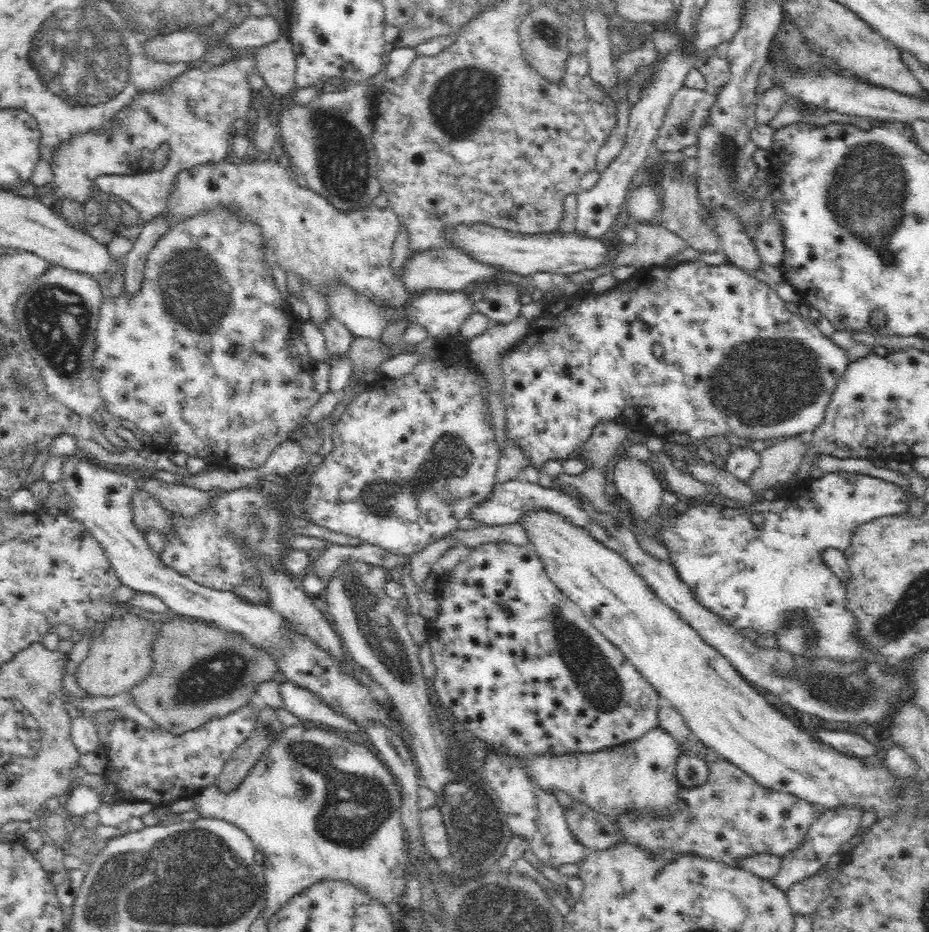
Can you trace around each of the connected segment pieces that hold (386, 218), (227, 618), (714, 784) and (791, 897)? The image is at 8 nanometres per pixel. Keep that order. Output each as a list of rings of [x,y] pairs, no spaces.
[[[249,159],[239,166],[228,162],[218,162],[218,164],[202,164],[202,166],[182,172],[172,190],[169,212],[176,220],[180,217],[192,216],[218,202],[237,206],[243,216],[257,222],[262,227],[264,236],[268,240],[266,257],[270,259],[271,266],[276,262],[284,271],[289,269],[297,273],[312,282],[318,291],[321,292],[319,283],[323,279],[338,274],[356,290],[369,296],[375,303],[382,303],[386,300],[386,303],[390,301],[392,305],[400,305],[409,298],[410,293],[404,288],[393,267],[393,242],[399,218],[389,204],[384,208],[368,205],[342,210],[341,207],[336,207],[333,203],[328,202],[315,190],[298,185],[294,181],[292,169],[284,160]]]
[[[68,457],[64,465],[64,476],[62,480],[65,481],[64,492],[72,497],[72,503],[74,503],[72,514],[76,519],[81,520],[82,525],[90,528],[94,537],[101,543],[102,548],[105,548],[106,555],[108,555],[114,571],[118,572],[117,575],[121,578],[123,584],[135,591],[147,592],[159,596],[170,609],[171,614],[178,614],[178,616],[186,616],[200,620],[203,619],[211,624],[216,624],[226,631],[244,635],[246,639],[254,640],[254,643],[266,643],[265,646],[280,644],[279,631],[283,630],[282,624],[285,622],[285,618],[280,613],[274,611],[271,607],[246,605],[246,603],[242,603],[240,597],[236,597],[232,591],[204,586],[188,575],[184,575],[173,567],[166,565],[158,554],[152,550],[145,536],[134,527],[130,505],[132,492],[137,488],[137,482],[140,481],[140,478],[143,476],[140,472],[132,472],[124,475],[116,471],[102,469],[90,464],[89,460],[84,457]]]
[[[693,735],[680,740],[678,744],[677,757],[685,754],[694,754],[704,760],[709,770],[707,782],[701,786],[684,787],[677,780],[674,802],[670,802],[668,806],[662,806],[662,810],[657,810],[656,806],[618,810],[618,814],[614,814],[613,819],[622,844],[638,846],[644,850],[644,853],[650,853],[650,857],[670,853],[674,857],[692,856],[727,864],[731,867],[740,867],[744,861],[759,854],[785,857],[792,853],[806,840],[814,822],[828,809],[821,802],[812,802],[788,790],[780,788],[774,790],[758,783],[754,776],[750,776],[745,770],[732,764],[732,761],[718,754]]]
[[[824,871],[807,878],[804,882],[793,884],[785,892],[790,910],[795,915],[808,914],[816,910],[822,901],[829,901],[829,885],[830,880],[825,878]]]

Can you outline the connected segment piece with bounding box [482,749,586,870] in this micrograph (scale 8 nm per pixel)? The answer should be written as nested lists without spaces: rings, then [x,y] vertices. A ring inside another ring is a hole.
[[[491,749],[483,760],[486,781],[496,791],[498,802],[509,822],[513,834],[528,837],[531,850],[544,866],[558,870],[562,864],[580,863],[585,857],[584,846],[569,829],[562,807],[550,791],[542,789],[525,764],[509,754]]]

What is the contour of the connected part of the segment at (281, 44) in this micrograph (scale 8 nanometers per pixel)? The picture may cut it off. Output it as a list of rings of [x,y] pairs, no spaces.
[[[286,35],[266,47],[253,50],[254,73],[264,80],[276,96],[284,96],[295,90],[295,57]]]

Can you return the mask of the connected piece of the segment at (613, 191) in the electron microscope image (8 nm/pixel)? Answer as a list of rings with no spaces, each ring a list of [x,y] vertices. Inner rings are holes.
[[[676,52],[668,56],[668,60],[661,66],[662,74],[658,74],[656,82],[642,94],[642,97],[628,108],[627,137],[620,155],[610,164],[608,170],[601,174],[593,188],[587,191],[579,190],[577,196],[577,215],[575,216],[575,229],[572,235],[580,238],[602,239],[603,234],[610,229],[620,208],[625,204],[629,192],[632,176],[638,168],[644,166],[648,156],[648,149],[655,144],[657,132],[664,122],[664,117],[671,100],[683,88],[688,68],[694,61],[693,56],[683,56]]]

